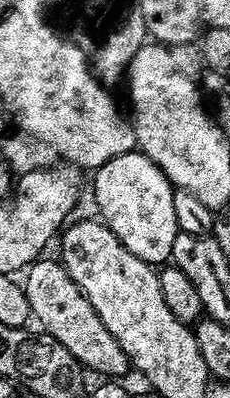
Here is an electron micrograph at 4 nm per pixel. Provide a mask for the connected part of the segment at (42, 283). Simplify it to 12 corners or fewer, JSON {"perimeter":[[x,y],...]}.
{"perimeter":[[57,260],[33,261],[33,320],[83,365],[125,378],[130,358]]}

